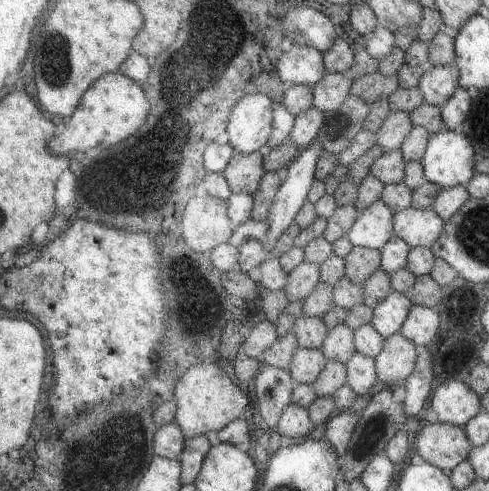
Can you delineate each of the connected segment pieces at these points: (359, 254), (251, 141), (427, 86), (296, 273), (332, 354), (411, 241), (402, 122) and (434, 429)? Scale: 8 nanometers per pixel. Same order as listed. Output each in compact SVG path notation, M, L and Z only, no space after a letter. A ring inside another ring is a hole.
M352 246L342 259L344 260L344 277L356 285L361 285L380 268L380 252L377 249Z
M264 92L246 93L229 111L227 145L235 153L259 150L269 138L274 103Z
M453 64L430 66L420 76L417 87L425 103L441 106L457 90L458 70Z
M307 261L300 262L286 274L283 290L286 294L288 302L303 300L307 298L313 288L320 281L318 276L318 264Z
M343 323L328 329L327 336L318 349L327 361L345 364L356 353L353 346L353 331Z
M409 206L393 213L393 234L401 238L409 248L430 248L444 226L444 221L430 208Z
M390 112L374 133L375 144L378 144L384 151L398 149L411 127L408 113Z
M437 420L423 422L425 424L421 424L421 430L413 438L411 451L421 456L425 463L449 474L457 464L467 458L472 446L462 427L439 423Z

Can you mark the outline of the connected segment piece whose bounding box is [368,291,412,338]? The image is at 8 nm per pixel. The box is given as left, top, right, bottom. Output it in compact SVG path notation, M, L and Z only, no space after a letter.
M393 291L372 308L368 324L383 338L387 338L398 332L411 307L409 300L403 294Z

